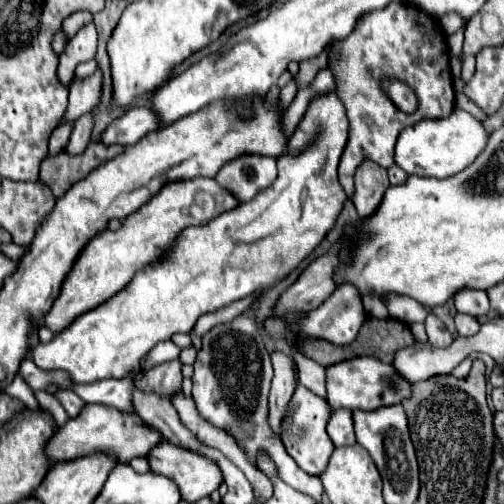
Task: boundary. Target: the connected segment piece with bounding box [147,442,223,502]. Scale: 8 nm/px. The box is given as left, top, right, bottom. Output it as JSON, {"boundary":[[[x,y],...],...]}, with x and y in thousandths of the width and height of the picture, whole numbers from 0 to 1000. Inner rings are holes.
{"boundary":[[[319,877],[300,893],[292,909],[304,937],[339,948],[355,964],[359,988],[371,996],[391,996],[395,988],[419,984],[442,960],[442,940],[435,940],[435,925],[427,925],[427,917],[411,917],[411,909],[387,901],[383,893],[363,893],[363,885],[339,885],[339,877]]]}

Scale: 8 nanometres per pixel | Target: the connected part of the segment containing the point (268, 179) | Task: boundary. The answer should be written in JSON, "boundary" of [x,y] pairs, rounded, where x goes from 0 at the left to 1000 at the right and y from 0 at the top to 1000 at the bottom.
{"boundary":[[[478,310],[446,325],[427,357],[442,365],[442,373],[462,381],[478,401],[486,401],[506,393],[530,369],[538,369],[546,353],[550,353],[550,329],[542,313]]]}

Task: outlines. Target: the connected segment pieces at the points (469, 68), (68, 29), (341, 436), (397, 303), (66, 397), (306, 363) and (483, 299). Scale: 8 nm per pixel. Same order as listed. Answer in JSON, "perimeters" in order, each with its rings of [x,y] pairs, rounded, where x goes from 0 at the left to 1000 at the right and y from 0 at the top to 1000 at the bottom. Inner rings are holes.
{"perimeters":[[[[933,109],[919,115],[915,157],[923,165],[931,163],[937,151],[940,149],[942,133],[944,133],[942,111]]],[[[153,24],[153,28],[141,28],[129,44],[125,44],[125,60],[137,75],[145,75],[161,52],[169,52],[173,44],[181,44],[181,28],[173,24]]],[[[661,813],[657,829],[649,837],[649,861],[665,885],[692,885],[704,881],[704,857],[700,857],[700,829],[696,813]]],[[[768,583],[768,591],[756,591],[756,599],[768,607],[776,631],[792,631],[804,643],[819,639],[843,639],[851,615],[823,599],[819,591],[796,587],[796,583]]],[[[117,778],[113,782],[113,794],[121,798],[121,806],[129,810],[129,817],[133,817],[133,825],[137,829],[153,829],[157,825],[157,817],[161,817],[161,810],[169,806],[169,798],[153,786],[153,782],[145,782],[145,778]]],[[[585,690],[577,694],[593,726],[593,762],[645,794],[645,730],[613,710],[601,710],[601,702],[593,702]]],[[[911,575],[903,583],[903,611],[907,619],[915,623],[931,623],[931,627],[962,627],[970,619],[970,591],[966,591],[966,579],[958,575]]]]}

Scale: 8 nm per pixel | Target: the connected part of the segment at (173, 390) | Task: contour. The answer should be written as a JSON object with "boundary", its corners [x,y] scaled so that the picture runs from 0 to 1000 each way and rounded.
{"boundary":[[[339,714],[312,722],[268,746],[268,766],[280,774],[300,774],[323,790],[343,790],[359,774],[359,718]]]}

